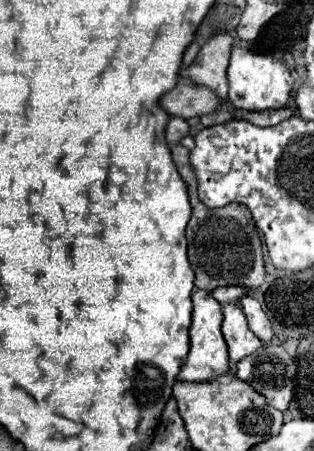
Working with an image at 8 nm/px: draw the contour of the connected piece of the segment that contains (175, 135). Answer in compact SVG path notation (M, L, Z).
M171 117L165 135L167 135L167 143L169 143L169 145L179 143L183 137L189 135L189 125L187 125L187 121L181 119L181 117Z

